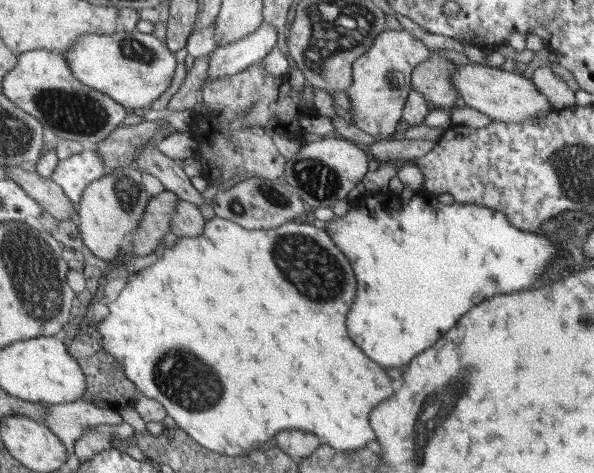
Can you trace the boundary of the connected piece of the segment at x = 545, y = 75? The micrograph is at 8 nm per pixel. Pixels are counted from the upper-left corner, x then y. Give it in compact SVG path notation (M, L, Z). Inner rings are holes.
M539 67L535 69L531 81L537 89L547 96L548 102L555 109L575 106L575 92L571 84L562 80L549 67Z

